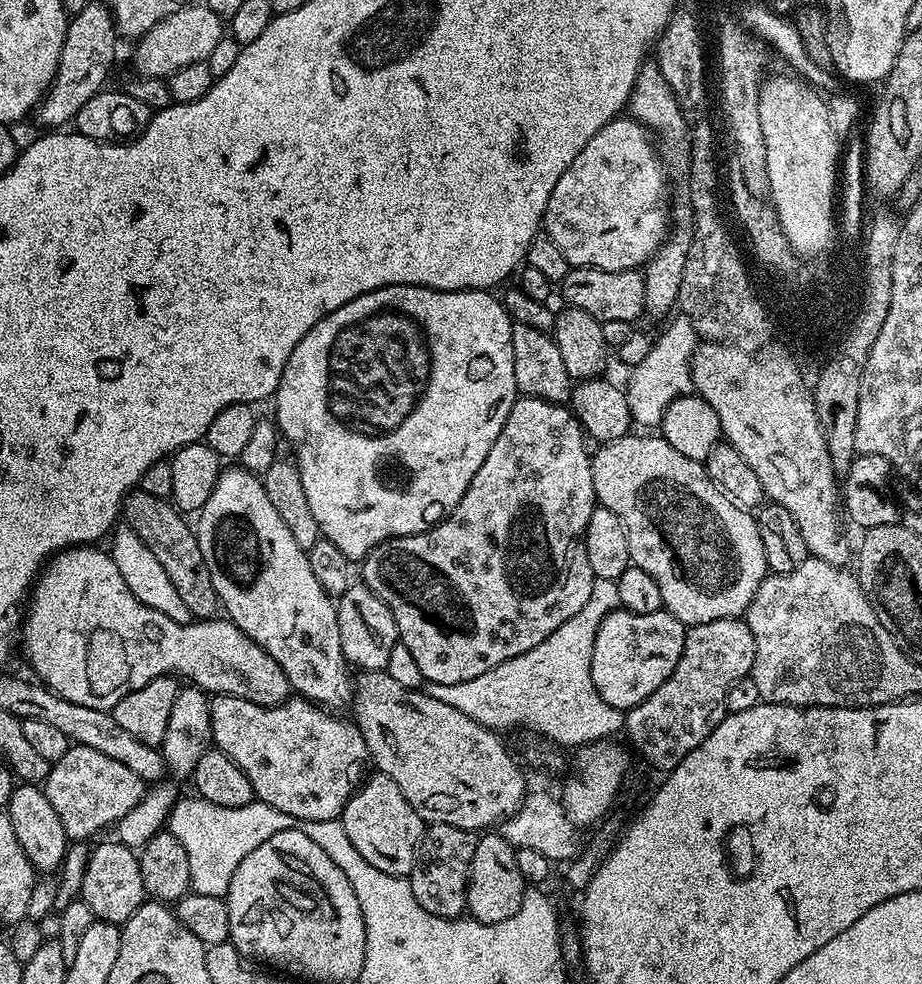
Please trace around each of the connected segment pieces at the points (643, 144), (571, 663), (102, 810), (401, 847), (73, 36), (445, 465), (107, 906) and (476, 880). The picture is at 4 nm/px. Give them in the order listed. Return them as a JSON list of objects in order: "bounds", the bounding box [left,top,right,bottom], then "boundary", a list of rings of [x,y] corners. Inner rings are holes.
[{"bounds":[542,120,669,272],"boundary":[[[612,120],[602,126],[586,146],[582,146],[582,154],[578,154],[578,158],[570,162],[566,174],[558,178],[558,186],[554,186],[554,194],[550,194],[550,202],[544,211],[542,228],[557,244],[558,250],[566,254],[572,268],[597,268],[611,272],[639,269],[647,264],[669,235],[668,180],[660,165],[661,153],[654,140],[652,145],[651,139],[649,129],[636,120]]]},{"bounds":[422,578,626,750],"boundary":[[[595,578],[586,606],[582,606],[574,618],[562,622],[546,642],[538,642],[534,650],[526,650],[526,654],[518,654],[518,658],[510,658],[494,666],[494,670],[478,674],[478,678],[470,678],[470,682],[425,683],[422,690],[430,698],[438,698],[438,702],[462,710],[466,718],[489,730],[525,728],[528,734],[535,734],[564,750],[607,741],[619,728],[621,731],[625,727],[626,716],[598,694],[592,677],[592,659],[598,626],[602,626],[606,614],[619,608],[615,580]]]},{"bounds":[43,744,146,841],"boundary":[[[77,744],[69,747],[68,753],[49,767],[48,779],[44,781],[43,790],[50,798],[50,806],[58,813],[58,819],[66,830],[69,841],[84,840],[87,836],[92,836],[95,832],[100,832],[103,828],[110,829],[134,810],[138,802],[143,799],[146,793],[146,782],[130,770],[130,766],[122,766],[122,762],[114,762],[114,758],[106,758],[106,754],[98,754],[98,750],[90,750],[90,746]]]},{"bounds":[342,776,425,877],"boundary":[[[371,776],[353,792],[344,807],[342,819],[346,834],[350,834],[350,842],[358,846],[358,854],[362,854],[370,866],[378,866],[378,870],[386,870],[386,874],[411,877],[416,848],[420,845],[420,837],[424,835],[425,821],[420,819],[410,802],[406,802],[402,790],[398,790],[389,776]]]},{"bounds":[38,2,116,130],"boundary":[[[90,2],[82,10],[71,13],[66,30],[66,42],[62,42],[62,54],[58,58],[58,70],[54,74],[48,93],[38,105],[38,117],[45,129],[60,130],[67,122],[75,121],[82,105],[94,98],[105,87],[108,71],[116,60],[116,19],[113,18],[107,3]]]},{"bounds":[274,284,518,562],"boundary":[[[395,284],[362,294],[346,306],[338,306],[318,326],[314,326],[294,346],[286,370],[282,370],[280,385],[276,388],[274,403],[276,416],[274,423],[279,431],[293,444],[294,463],[302,474],[302,486],[306,489],[306,503],[318,521],[323,539],[334,542],[342,554],[353,562],[363,561],[383,540],[393,540],[395,536],[413,536],[427,532],[439,524],[449,512],[458,506],[462,494],[470,486],[478,466],[486,462],[494,438],[502,434],[502,426],[512,409],[512,403],[518,399],[514,382],[514,346],[512,345],[512,326],[514,321],[499,299],[492,297],[488,290],[458,290],[443,292],[433,288],[419,288],[409,284]]]},{"bounds":[78,838,146,926],"boundary":[[[116,838],[98,845],[84,864],[78,896],[86,902],[86,906],[90,906],[95,919],[122,926],[146,903],[139,855]]]},{"bounds":[467,830,525,924],"boundary":[[[492,830],[481,835],[474,846],[474,858],[470,862],[467,915],[483,924],[502,922],[521,906],[525,891],[522,870],[518,870],[516,849],[500,836],[499,831]]]}]

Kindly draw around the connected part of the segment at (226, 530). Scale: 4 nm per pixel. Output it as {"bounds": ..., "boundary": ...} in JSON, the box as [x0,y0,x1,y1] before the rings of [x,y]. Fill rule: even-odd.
{"bounds":[194,466,354,710],"boundary":[[[243,466],[237,468],[225,467],[220,473],[218,482],[214,486],[214,494],[210,494],[210,498],[206,498],[206,506],[202,506],[198,513],[200,521],[194,524],[198,546],[201,547],[202,556],[205,559],[206,566],[210,570],[210,578],[213,579],[213,590],[217,592],[217,598],[222,605],[223,611],[226,613],[227,619],[233,624],[237,624],[246,635],[254,642],[258,642],[258,646],[262,646],[270,654],[270,658],[274,658],[274,662],[278,662],[278,666],[282,666],[282,670],[287,674],[288,680],[292,684],[292,692],[299,694],[312,703],[321,705],[329,710],[340,710],[340,707],[351,705],[352,693],[354,691],[354,680],[350,673],[350,665],[344,659],[342,654],[342,646],[338,638],[338,614],[333,597],[326,594],[326,590],[322,590],[322,586],[318,586],[318,578],[314,578],[313,572],[310,570],[310,562],[308,561],[307,551],[298,546],[298,542],[294,542],[290,529],[286,527],[286,522],[282,522],[282,518],[278,515],[278,510],[274,510],[274,502],[270,502],[270,498],[264,489],[264,481],[255,472],[249,472]]]}

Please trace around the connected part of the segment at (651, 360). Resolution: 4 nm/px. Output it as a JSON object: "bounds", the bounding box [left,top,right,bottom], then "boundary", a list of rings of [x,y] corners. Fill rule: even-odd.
{"bounds":[626,313,700,427],"boundary":[[[675,313],[666,323],[666,328],[655,337],[649,354],[629,373],[630,380],[626,383],[627,404],[630,406],[631,416],[635,425],[659,427],[670,404],[680,396],[687,396],[693,391],[692,386],[692,358],[700,337],[688,319]]]}

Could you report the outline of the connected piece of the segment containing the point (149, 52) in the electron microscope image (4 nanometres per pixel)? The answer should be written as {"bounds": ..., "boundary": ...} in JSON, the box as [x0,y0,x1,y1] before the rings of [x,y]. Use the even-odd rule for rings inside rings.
{"bounds":[132,3,226,78],"boundary":[[[185,3],[174,14],[162,18],[145,36],[135,41],[136,53],[132,60],[136,63],[135,71],[141,76],[159,76],[167,78],[182,66],[203,64],[210,58],[220,39],[226,36],[225,17],[219,16],[207,3]]]}

